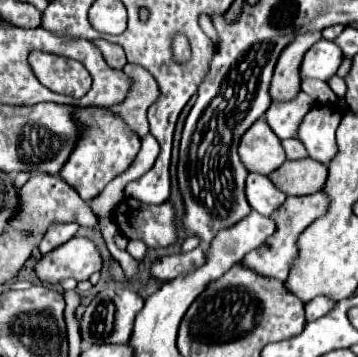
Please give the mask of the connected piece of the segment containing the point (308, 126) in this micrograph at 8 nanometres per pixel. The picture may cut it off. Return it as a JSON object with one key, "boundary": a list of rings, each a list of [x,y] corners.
{"boundary":[[[313,106],[299,126],[299,140],[305,144],[309,156],[321,164],[329,164],[337,154],[335,130],[339,126],[341,112],[329,106]]]}

